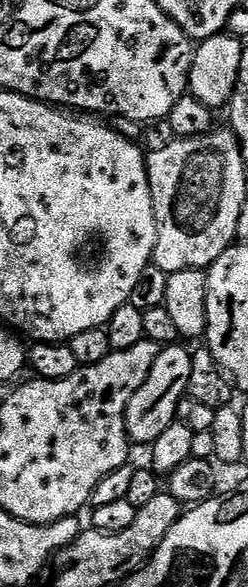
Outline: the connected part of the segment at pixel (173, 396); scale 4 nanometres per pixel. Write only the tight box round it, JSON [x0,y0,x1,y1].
[127,346,193,446]

